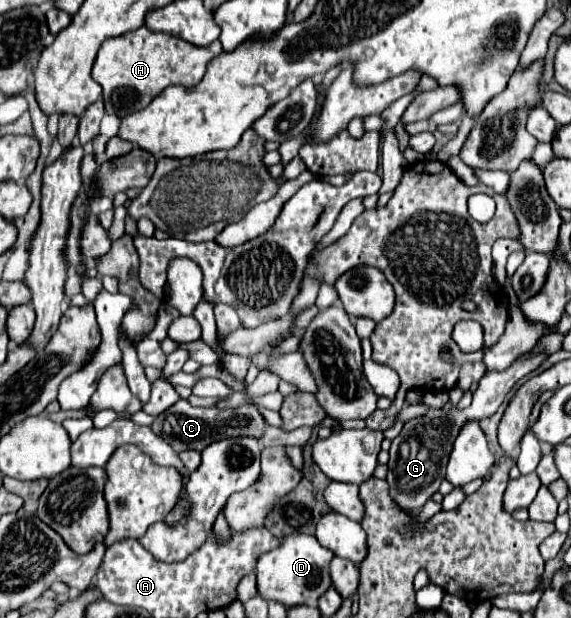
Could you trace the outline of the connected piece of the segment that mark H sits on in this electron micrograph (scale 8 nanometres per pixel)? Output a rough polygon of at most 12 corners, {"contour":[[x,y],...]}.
{"contour":[[148,27],[102,43],[92,77],[106,113],[198,85],[220,41]]}

